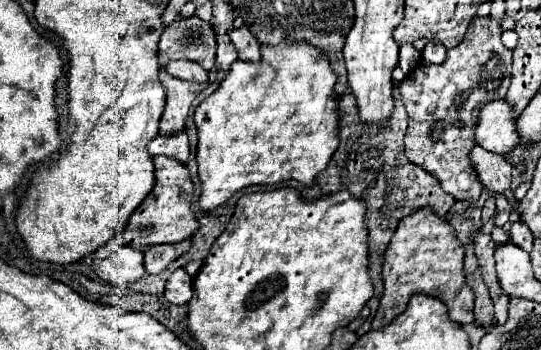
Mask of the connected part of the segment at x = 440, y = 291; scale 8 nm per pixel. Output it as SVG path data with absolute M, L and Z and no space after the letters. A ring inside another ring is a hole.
M423 207L403 217L399 221L397 231L391 237L389 249L385 251L383 261L385 291L381 297L379 311L373 319L373 329L389 325L397 315L401 315L409 303L409 297L413 297L415 293L437 295L437 299L441 299L449 307L449 317L453 321L457 321L459 325L473 323L475 295L471 287L465 283L463 257L465 249L459 243L455 229L447 221L437 217L433 209Z

